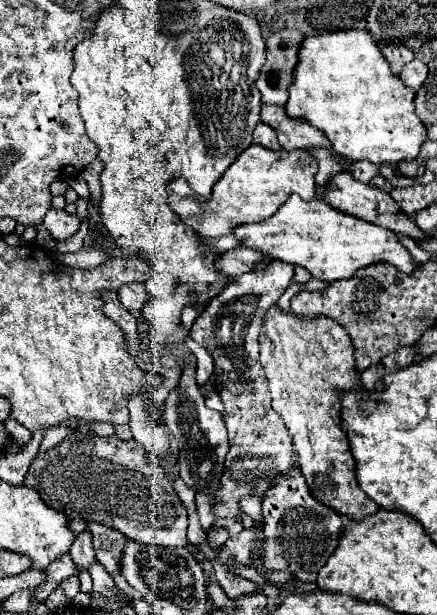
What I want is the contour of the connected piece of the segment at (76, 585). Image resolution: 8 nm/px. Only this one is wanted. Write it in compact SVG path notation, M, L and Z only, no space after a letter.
M71 575L63 579L63 581L59 583L57 589L65 593L70 599L73 599L80 593L80 581L76 575Z

